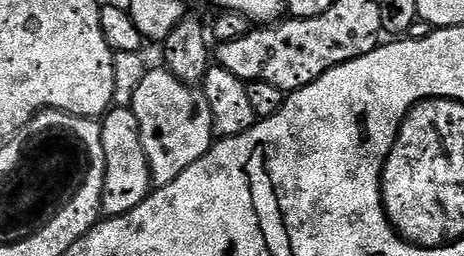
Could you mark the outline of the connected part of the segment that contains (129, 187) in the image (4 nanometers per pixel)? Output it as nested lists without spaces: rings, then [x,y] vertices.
[[[114,107],[101,118],[106,179],[103,185],[102,210],[106,217],[130,213],[152,192],[148,155],[141,142],[140,125],[130,107]]]

